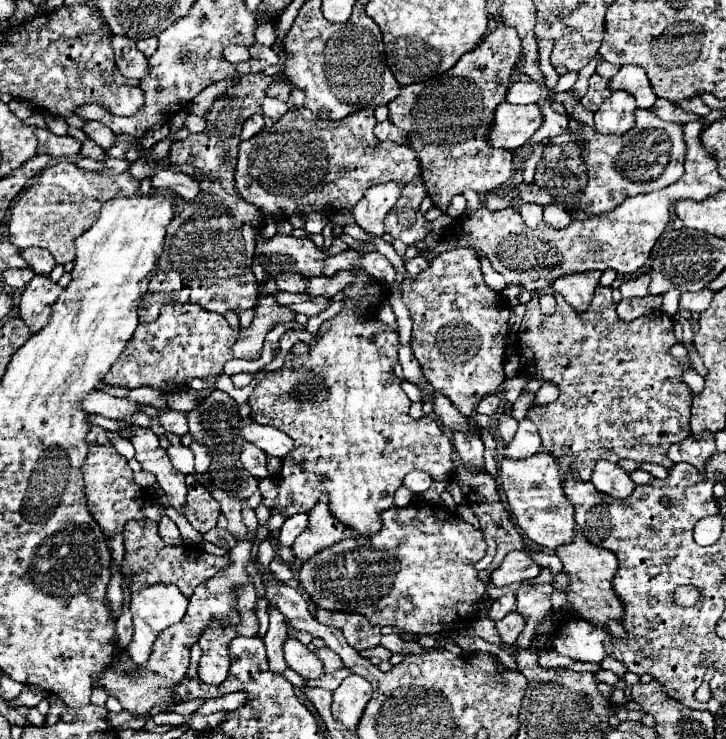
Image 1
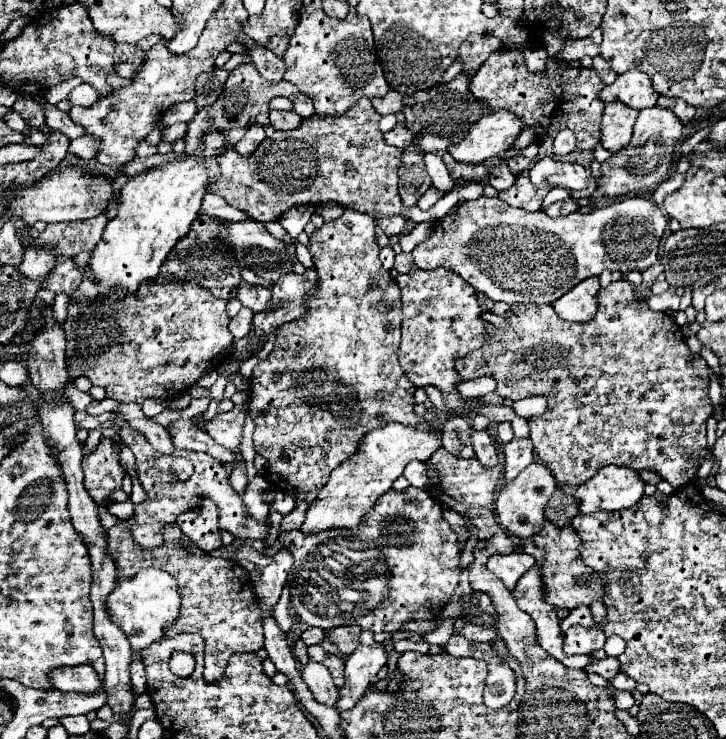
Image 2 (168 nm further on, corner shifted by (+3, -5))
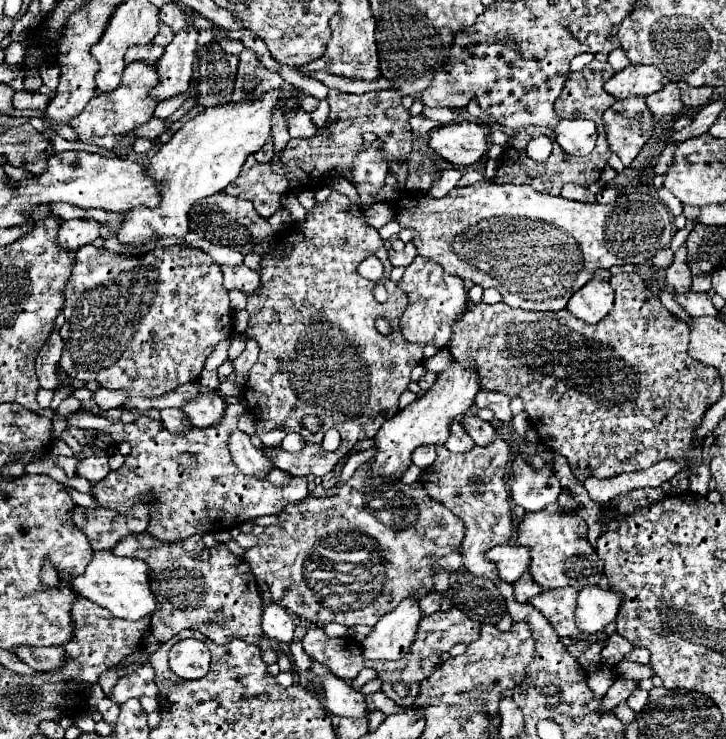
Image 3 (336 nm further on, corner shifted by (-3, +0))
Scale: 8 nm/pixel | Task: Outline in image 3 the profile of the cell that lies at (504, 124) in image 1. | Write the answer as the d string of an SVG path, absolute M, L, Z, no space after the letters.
M454 122L434 130L428 144L444 160L458 168L474 166L488 150L488 134L482 124L476 122Z

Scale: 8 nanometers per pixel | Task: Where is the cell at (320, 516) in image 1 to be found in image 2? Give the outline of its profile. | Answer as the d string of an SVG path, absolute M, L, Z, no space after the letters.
M428 419L426 427L410 427L392 421L386 427L374 429L368 435L364 435L358 451L332 471L328 483L320 489L316 501L310 503L302 531L320 533L322 529L332 529L332 527L354 529L354 525L358 525L362 515L366 515L372 509L378 495L390 491L392 483L402 475L404 467L412 459L418 461L430 459L430 455L442 445L440 433L442 433L442 423L438 423L438 419Z

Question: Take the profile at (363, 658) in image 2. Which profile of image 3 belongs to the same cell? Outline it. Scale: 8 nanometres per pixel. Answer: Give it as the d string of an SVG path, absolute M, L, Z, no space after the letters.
M402 600L400 606L388 612L372 632L362 640L362 656L366 660L398 660L402 658L418 628L422 614L416 600Z

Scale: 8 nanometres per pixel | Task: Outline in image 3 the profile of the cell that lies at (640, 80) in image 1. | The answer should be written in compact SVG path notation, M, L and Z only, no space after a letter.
M628 64L622 72L616 72L604 88L608 88L608 94L612 94L616 100L628 98L628 96L650 96L654 92L660 92L668 80L660 74L656 66L642 66L642 64Z

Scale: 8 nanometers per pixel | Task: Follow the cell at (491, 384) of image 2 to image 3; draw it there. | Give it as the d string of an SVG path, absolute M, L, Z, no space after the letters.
M448 348L439 350L435 355L425 361L427 371L440 373L450 366L453 357Z

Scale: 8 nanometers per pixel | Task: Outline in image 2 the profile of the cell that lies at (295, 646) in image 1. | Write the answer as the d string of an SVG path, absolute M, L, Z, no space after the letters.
M308 663L302 669L302 679L306 681L308 689L314 693L314 699L322 705L336 705L338 697L338 687L332 681L332 675L326 667L322 667L320 663Z

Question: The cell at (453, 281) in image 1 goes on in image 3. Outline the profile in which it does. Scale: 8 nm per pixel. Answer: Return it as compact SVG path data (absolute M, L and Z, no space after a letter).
M416 256L414 262L406 266L406 272L398 284L410 296L408 308L404 310L400 318L400 332L404 340L408 340L410 344L434 346L438 350L448 348L450 338L452 338L452 328L456 320L460 320L460 316L468 310L468 302L470 302L470 296L464 288L464 280L444 272L440 264L434 264L428 258Z

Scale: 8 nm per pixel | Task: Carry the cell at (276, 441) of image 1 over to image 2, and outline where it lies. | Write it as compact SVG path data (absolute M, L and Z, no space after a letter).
M234 405L234 409L228 413L216 413L212 419L204 419L204 431L222 447L234 449L242 443L244 411L244 405Z

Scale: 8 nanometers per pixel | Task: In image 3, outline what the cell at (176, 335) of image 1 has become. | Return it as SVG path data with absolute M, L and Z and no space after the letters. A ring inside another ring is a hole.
M92 244L82 246L76 250L74 254L74 268L72 268L72 276L66 282L64 288L64 314L66 314L66 322L60 330L60 336L64 340L64 350L62 350L62 360L60 366L64 370L94 370L96 372L96 380L100 382L100 386L110 388L110 390L126 390L130 392L130 396L144 396L144 398L156 398L162 394L172 392L174 388L186 384L186 382L194 382L200 378L200 372L206 364L206 358L214 352L214 348L222 342L228 340L232 334L232 310L230 310L230 298L228 298L228 290L222 286L222 270L220 266L204 252L198 252L196 248L190 246L168 246L168 248L156 248L154 252L148 252L140 258L130 258L124 254L114 254L106 248L96 248ZM180 308L190 308L192 312L184 312L180 316Z

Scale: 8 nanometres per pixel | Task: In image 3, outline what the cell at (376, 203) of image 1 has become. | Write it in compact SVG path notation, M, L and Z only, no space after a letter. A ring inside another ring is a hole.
M332 192L332 194L328 196L328 200L324 202L324 206L316 206L312 212L306 214L306 222L304 222L302 226L290 226L288 230L282 230L282 232L280 232L280 244L282 244L282 250L286 252L286 260L278 264L278 262L274 262L270 256L264 256L264 258L262 258L262 264L260 264L260 266L262 266L262 272L260 272L260 278L262 278L260 290L258 290L256 294L250 294L250 296L248 296L246 312L250 314L250 320L248 320L248 330L244 332L244 336L246 336L246 338L256 338L256 342L260 344L260 356L258 356L258 362L254 364L254 368L250 370L244 396L246 396L246 402L248 402L248 410L250 410L250 412L254 414L254 418L256 418L256 436L260 438L260 442L262 442L264 446L276 450L276 452L272 454L272 458L270 458L272 464L274 464L276 468L280 468L280 470L284 470L284 472L288 472L288 474L292 476L307 477L312 474L315 477L323 477L333 470L336 463L348 450L350 450L350 448L354 448L356 442L366 440L366 438L372 438L372 436L380 430L380 424L384 424L384 420L388 420L390 416L394 416L394 414L398 412L398 398L400 398L400 394L402 394L404 390L408 390L410 374L412 374L414 366L422 362L422 346L408 344L408 342L402 338L402 334L400 334L398 322L400 322L400 316L402 316L402 312L404 312L404 308L406 308L406 304L408 304L408 294L406 294L396 282L384 278L384 280L386 280L384 284L386 284L386 290L388 290L388 300L380 304L380 302L376 302L376 298L372 296L372 282L366 280L366 278L362 278L362 276L358 274L360 262L366 260L368 256L378 256L378 258L384 262L386 276L388 276L388 272L392 270L392 264L390 264L390 260L388 260L388 256L386 256L384 242L382 242L378 230L366 224L362 210L360 210L358 206L354 206L354 204L348 204L348 198L346 198L346 196L342 196L342 194L338 194L338 192ZM378 318L384 318L384 320L390 324L390 334L380 334L380 332L376 330L374 322L376 322ZM314 414L320 416L322 428L320 428L317 434L312 435L310 431L302 427L301 424L302 420L304 420L304 416L314 416ZM330 428L336 428L336 430L342 434L342 442L340 442L338 450L334 450L334 452L324 452L324 450L322 450L323 434L326 430L330 430ZM289 433L299 433L306 440L306 448L298 452L288 452L284 450L281 443L284 437Z

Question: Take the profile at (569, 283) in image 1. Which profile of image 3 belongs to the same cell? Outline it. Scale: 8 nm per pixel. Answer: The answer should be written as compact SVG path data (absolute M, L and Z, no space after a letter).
M596 270L596 276L578 292L572 294L568 302L568 310L584 322L600 322L610 310L614 302L614 292L610 288L610 272Z

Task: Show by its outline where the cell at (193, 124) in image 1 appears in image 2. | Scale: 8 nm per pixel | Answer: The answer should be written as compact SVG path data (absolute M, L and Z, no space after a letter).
M174 123L166 129L162 129L162 141L168 141L168 143L174 143L176 139L180 139L184 135L186 135L186 125L184 123Z

